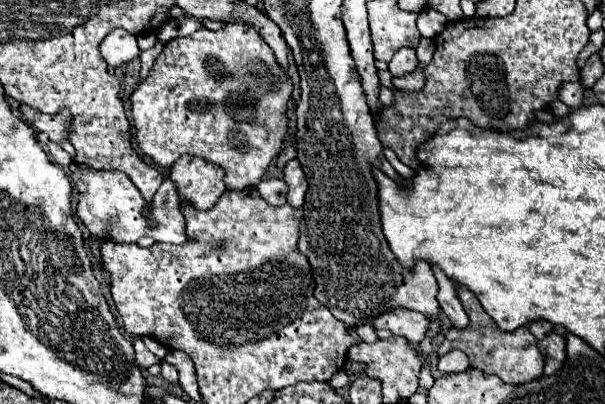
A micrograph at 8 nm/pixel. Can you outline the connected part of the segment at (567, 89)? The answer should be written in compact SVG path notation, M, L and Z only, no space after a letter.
M565 82L563 86L559 86L559 100L563 100L569 108L581 106L581 100L583 100L581 84L579 82Z

